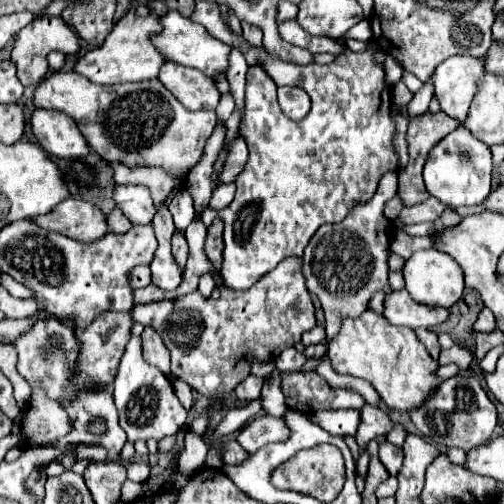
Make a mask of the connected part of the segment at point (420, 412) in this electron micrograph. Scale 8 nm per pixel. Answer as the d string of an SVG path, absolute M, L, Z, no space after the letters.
M459 373L443 381L433 399L429 399L429 403L425 403L421 409L411 411L409 417L415 423L415 427L433 443L445 447L459 447L463 451L487 443L497 427L497 409L493 401L481 387L479 379L475 379L469 373Z

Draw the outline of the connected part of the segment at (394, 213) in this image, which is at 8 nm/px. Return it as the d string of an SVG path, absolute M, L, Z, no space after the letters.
M395 195L387 204L384 210L385 216L390 219L394 220L399 216L399 213L403 209L403 204L398 197L398 195Z

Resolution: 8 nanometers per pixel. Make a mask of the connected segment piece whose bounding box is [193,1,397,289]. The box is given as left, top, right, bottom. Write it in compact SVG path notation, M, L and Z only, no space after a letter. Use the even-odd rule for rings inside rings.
M197 1L193 11L193 21L203 25L209 35L215 39L231 45L241 47L249 71L247 71L247 89L245 89L245 117L241 123L241 137L245 137L249 145L249 161L243 169L243 173L235 179L237 193L235 193L231 205L227 209L219 211L219 217L225 223L223 231L223 267L221 275L225 279L225 285L231 289L249 289L259 281L265 273L273 271L277 263L289 255L303 255L303 249L307 247L313 233L325 225L325 223L339 223L343 221L349 211L357 203L367 203L375 191L377 183L383 173L397 167L397 155L393 151L393 131L395 123L391 121L391 101L389 101L389 85L385 83L385 71L373 63L373 51L377 51L377 45L373 45L365 53L353 53L347 51L345 55L337 57L329 65L293 65L273 59L265 53L265 49L251 47L245 39L235 35L219 17L217 3ZM277 85L289 85L289 87L301 87L310 96L313 105L303 121L291 121L287 119L277 103Z

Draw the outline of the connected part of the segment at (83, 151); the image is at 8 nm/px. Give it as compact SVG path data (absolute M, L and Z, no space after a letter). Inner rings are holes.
M35 109L31 115L31 131L49 155L77 159L89 153L89 145L75 121L61 111Z

